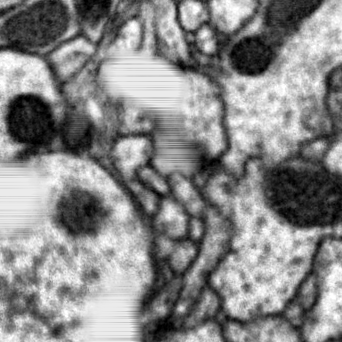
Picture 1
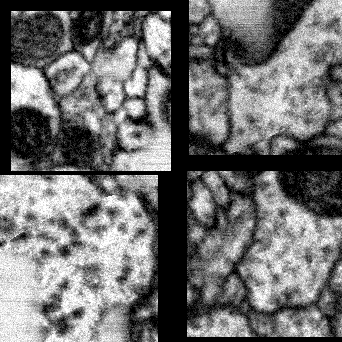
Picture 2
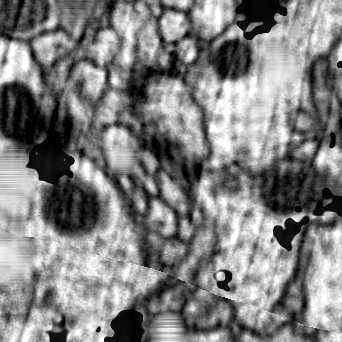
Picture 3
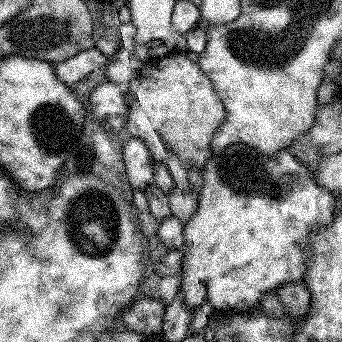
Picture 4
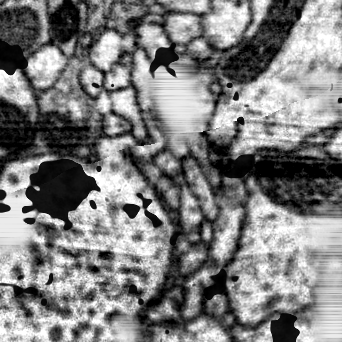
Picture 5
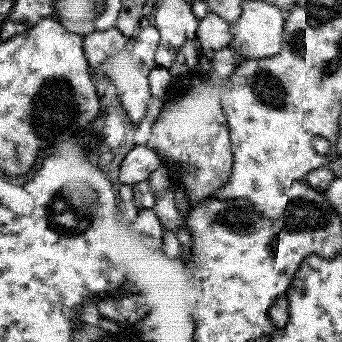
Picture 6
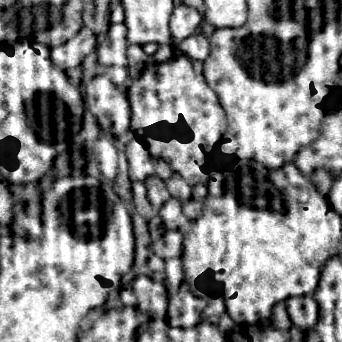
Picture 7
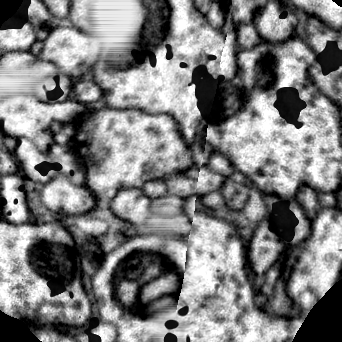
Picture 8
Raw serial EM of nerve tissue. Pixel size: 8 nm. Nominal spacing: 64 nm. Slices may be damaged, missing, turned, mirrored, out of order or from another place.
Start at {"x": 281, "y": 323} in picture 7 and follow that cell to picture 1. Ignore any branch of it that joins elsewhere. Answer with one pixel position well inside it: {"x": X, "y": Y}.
{"x": 294, "y": 312}

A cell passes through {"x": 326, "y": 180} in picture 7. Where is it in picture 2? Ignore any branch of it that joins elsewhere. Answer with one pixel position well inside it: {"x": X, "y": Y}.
{"x": 339, "y": 128}

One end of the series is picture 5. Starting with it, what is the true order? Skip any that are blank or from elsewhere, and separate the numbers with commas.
5, 2, 1, 3, 6, 8, 4, 7

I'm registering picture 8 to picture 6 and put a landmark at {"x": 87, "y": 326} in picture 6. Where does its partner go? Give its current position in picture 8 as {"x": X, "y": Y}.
{"x": 274, "y": 290}

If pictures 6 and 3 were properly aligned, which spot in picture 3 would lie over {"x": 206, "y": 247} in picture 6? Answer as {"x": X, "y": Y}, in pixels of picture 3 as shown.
{"x": 214, "y": 218}

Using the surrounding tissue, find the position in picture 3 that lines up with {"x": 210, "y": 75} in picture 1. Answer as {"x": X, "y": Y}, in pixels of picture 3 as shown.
{"x": 190, "y": 81}

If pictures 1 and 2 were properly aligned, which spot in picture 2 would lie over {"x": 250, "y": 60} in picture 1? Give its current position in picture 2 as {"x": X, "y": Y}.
{"x": 252, "y": 51}

